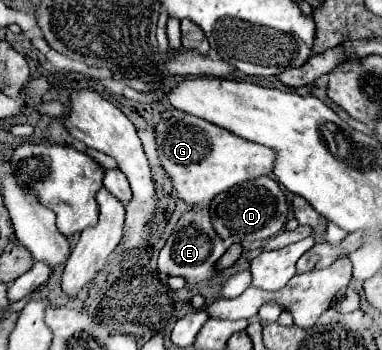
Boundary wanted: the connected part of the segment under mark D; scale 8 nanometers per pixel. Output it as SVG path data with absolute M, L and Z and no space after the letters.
M256 178L244 184L238 184L228 192L218 194L210 204L210 218L212 218L214 230L226 242L226 246L268 240L284 228L288 220L288 200L276 180Z

